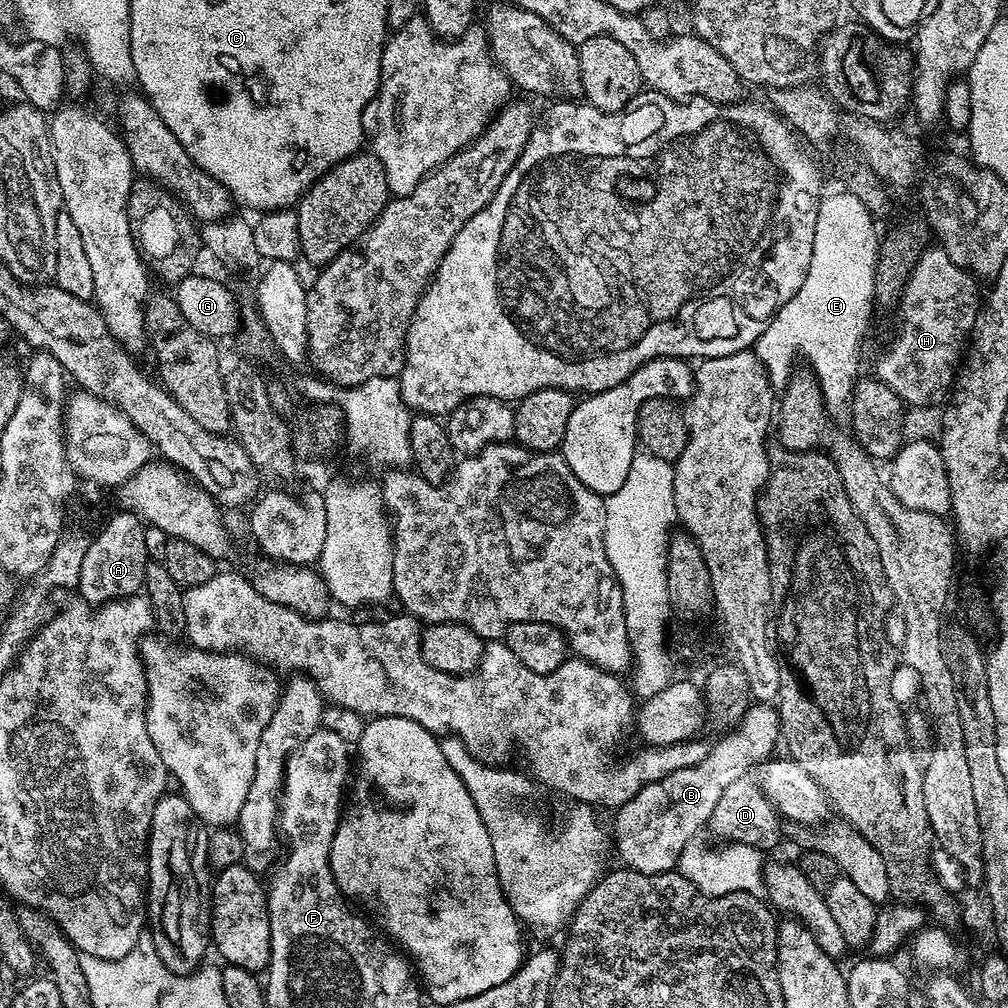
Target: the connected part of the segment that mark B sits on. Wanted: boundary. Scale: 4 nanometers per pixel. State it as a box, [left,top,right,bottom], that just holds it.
[612,730,759,873]

